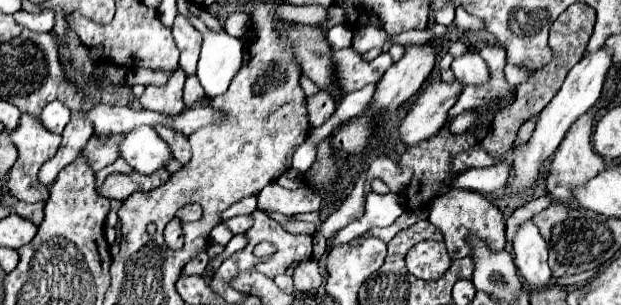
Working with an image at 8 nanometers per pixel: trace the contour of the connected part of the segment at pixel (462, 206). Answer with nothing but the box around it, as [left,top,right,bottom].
[428,188,507,260]

